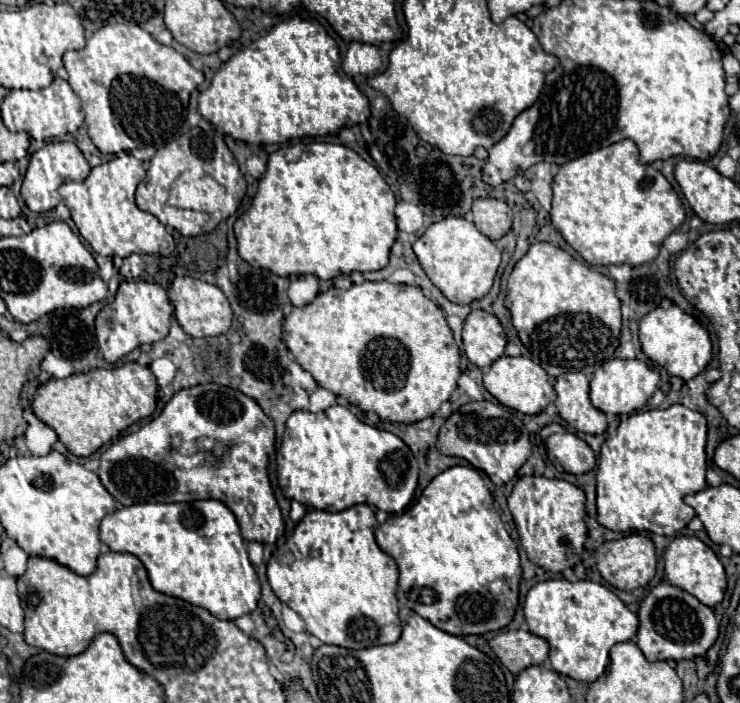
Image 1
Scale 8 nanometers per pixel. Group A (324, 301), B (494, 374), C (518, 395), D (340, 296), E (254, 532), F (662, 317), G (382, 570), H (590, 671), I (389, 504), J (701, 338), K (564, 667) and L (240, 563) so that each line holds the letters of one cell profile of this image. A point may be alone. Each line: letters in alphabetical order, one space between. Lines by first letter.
A D
B C
E
F J
G
H K
I
L

